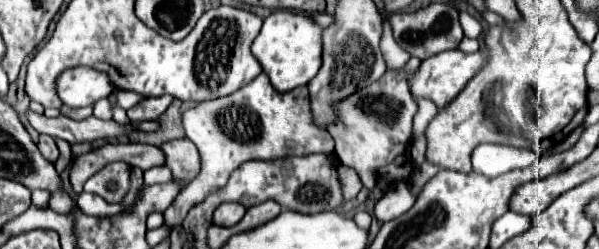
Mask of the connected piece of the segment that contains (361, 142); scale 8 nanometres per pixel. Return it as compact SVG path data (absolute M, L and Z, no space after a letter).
M410 59L406 71L386 71L386 75L380 79L380 83L374 83L358 93L354 93L346 103L338 105L338 113L342 119L330 127L330 135L336 141L336 157L342 165L348 165L356 169L360 175L364 187L370 193L376 187L376 181L372 177L374 169L380 165L386 165L394 161L396 155L404 153L404 149L410 143L412 137L412 117L416 115L416 103L408 89L408 73L410 69L416 69L420 65L418 59Z

